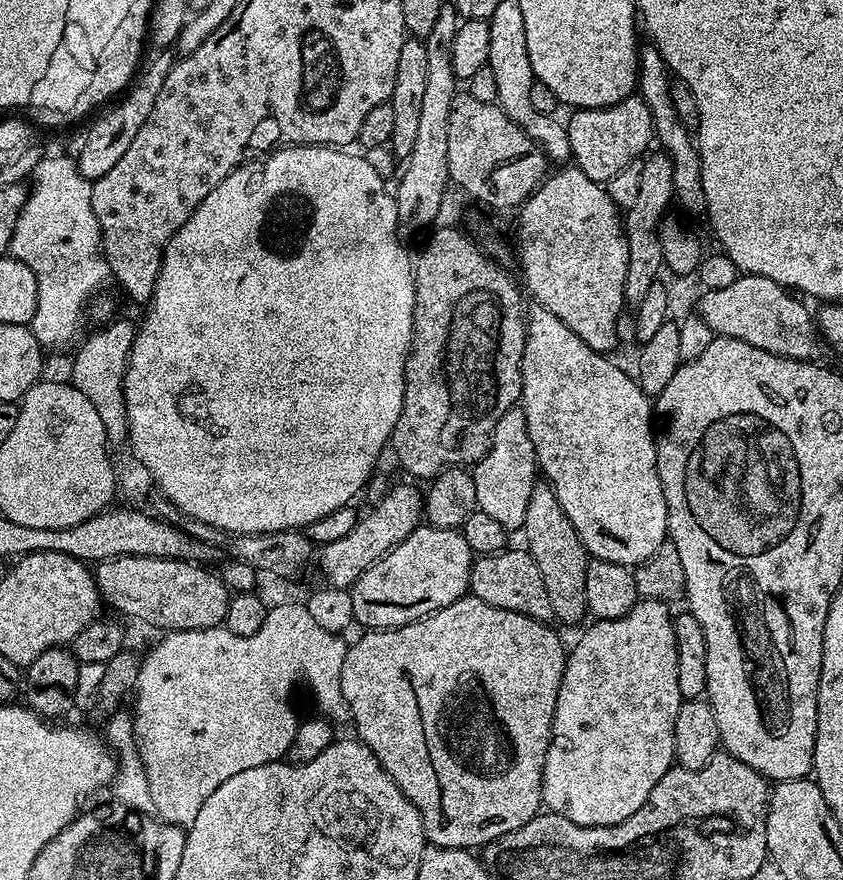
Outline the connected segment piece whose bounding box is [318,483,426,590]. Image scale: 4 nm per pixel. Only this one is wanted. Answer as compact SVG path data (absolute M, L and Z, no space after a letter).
M400 484L397 488L392 487L382 496L376 506L368 513L361 515L356 521L354 530L335 542L323 545L318 552L318 564L320 560L320 572L324 575L325 585L351 589L356 579L370 566L374 566L376 560L389 552L398 542L405 540L412 531L421 527L424 516L425 497L415 488L417 485Z

